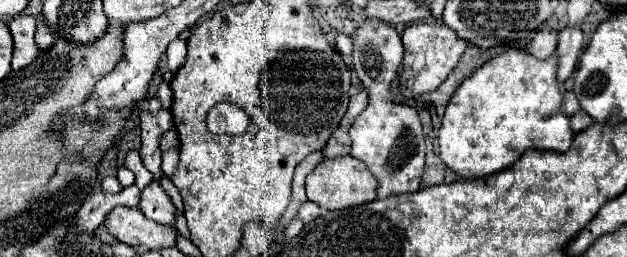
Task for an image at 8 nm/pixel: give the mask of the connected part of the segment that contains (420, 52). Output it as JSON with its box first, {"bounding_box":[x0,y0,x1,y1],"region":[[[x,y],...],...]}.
{"bounding_box":[399,22,469,98],"region":[[[433,22],[433,24],[411,24],[401,34],[405,56],[403,64],[399,68],[399,88],[405,98],[417,98],[425,92],[433,92],[441,86],[441,82],[451,74],[451,70],[457,66],[459,58],[463,56],[469,42],[461,40],[447,24]]]}

